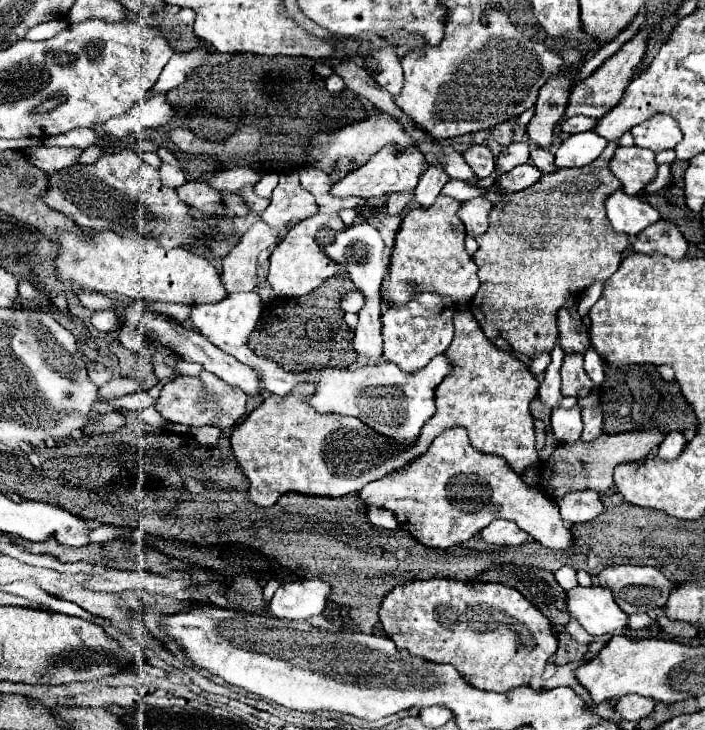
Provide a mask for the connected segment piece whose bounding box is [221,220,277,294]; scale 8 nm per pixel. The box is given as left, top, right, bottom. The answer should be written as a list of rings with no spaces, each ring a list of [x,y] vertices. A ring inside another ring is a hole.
[[[255,222],[249,232],[245,232],[237,246],[223,258],[223,274],[221,282],[225,290],[243,292],[255,288],[255,266],[261,250],[273,246],[277,232],[271,230],[265,222]]]

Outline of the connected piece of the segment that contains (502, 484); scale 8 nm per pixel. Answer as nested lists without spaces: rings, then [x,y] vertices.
[[[463,428],[439,434],[433,446],[403,470],[369,482],[363,488],[361,500],[391,510],[399,526],[429,548],[463,544],[497,518],[515,522],[533,540],[553,550],[565,550],[573,542],[573,534],[565,528],[557,504],[539,490],[525,486],[523,478],[503,458],[475,450]]]

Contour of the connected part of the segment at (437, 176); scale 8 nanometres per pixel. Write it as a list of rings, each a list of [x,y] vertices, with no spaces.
[[[429,166],[429,170],[425,170],[425,174],[421,174],[421,182],[415,188],[415,200],[419,206],[431,206],[435,202],[435,198],[439,196],[441,188],[449,182],[449,176],[445,174],[445,170],[441,170],[439,166]]]

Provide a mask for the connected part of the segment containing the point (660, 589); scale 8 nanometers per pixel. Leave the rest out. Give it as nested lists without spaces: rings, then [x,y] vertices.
[[[609,566],[599,576],[599,586],[609,588],[625,614],[649,612],[667,602],[673,582],[653,566]]]

